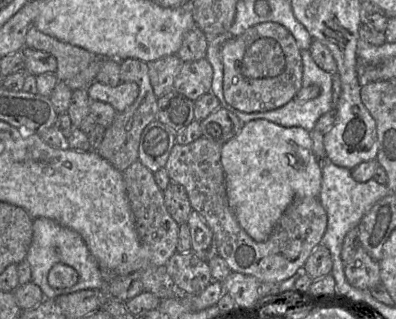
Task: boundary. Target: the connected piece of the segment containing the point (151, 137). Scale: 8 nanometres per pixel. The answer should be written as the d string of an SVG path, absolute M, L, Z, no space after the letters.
M157 119L154 120L141 134L138 160L153 173L164 168L176 144L175 138L176 131Z

